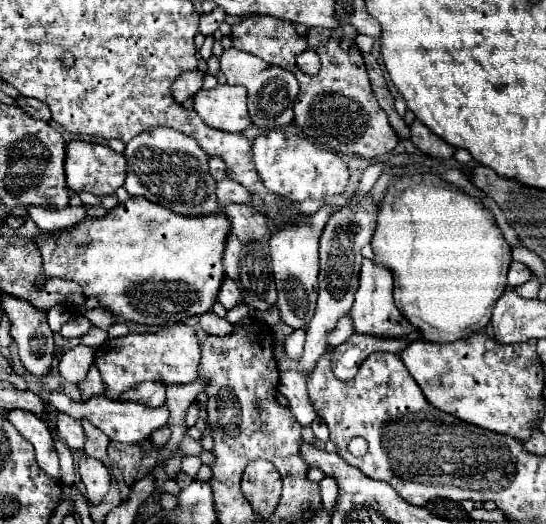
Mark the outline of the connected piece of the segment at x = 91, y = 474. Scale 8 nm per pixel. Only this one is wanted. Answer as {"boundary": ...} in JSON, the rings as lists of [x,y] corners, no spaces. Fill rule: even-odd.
{"boundary":[[[89,456],[79,458],[77,466],[79,466],[79,476],[81,476],[81,482],[87,490],[91,504],[99,504],[103,500],[103,496],[107,494],[109,484],[111,484],[109,470],[99,460],[89,458]]]}

